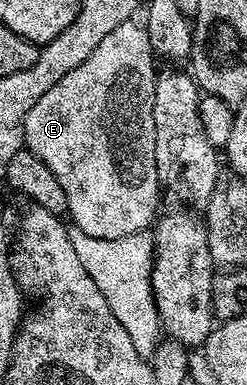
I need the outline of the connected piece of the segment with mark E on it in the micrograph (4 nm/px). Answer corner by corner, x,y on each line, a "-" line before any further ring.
138,21
113,28
89,60
61,76
25,116
26,149
45,160
65,188
66,213
81,232
117,240
148,229
160,213
159,169
153,132
156,55

